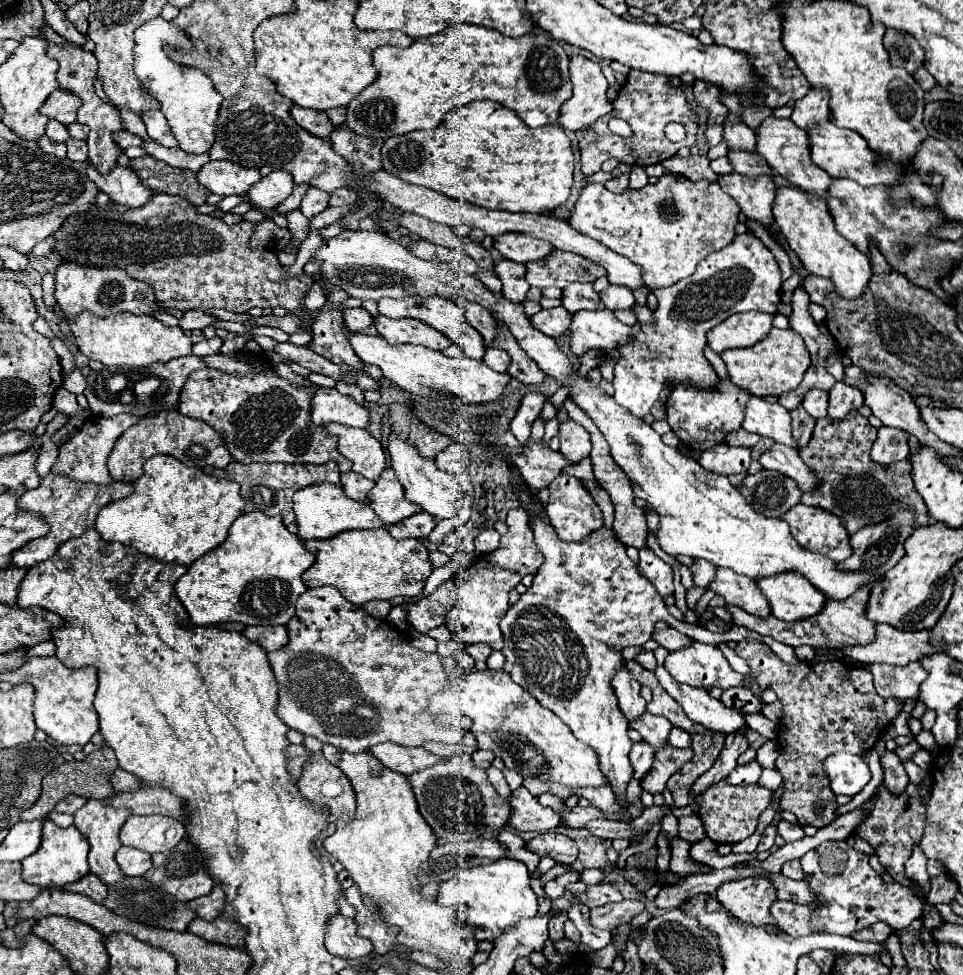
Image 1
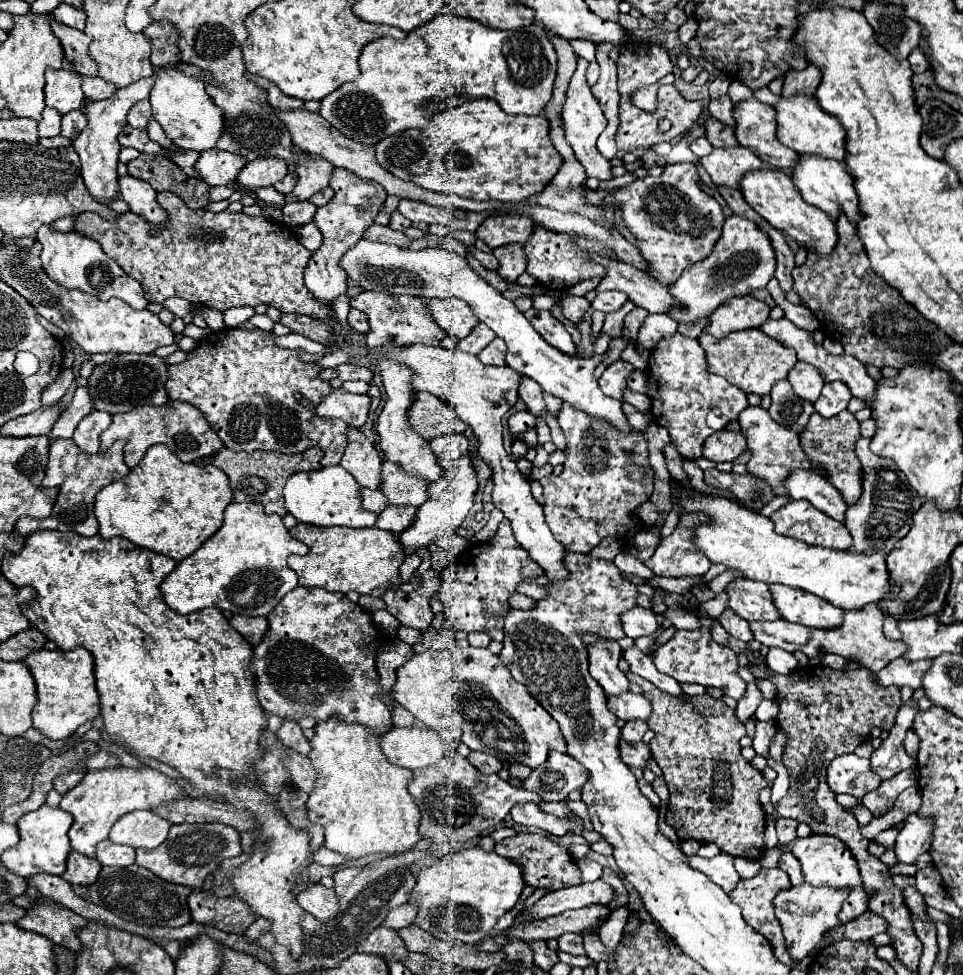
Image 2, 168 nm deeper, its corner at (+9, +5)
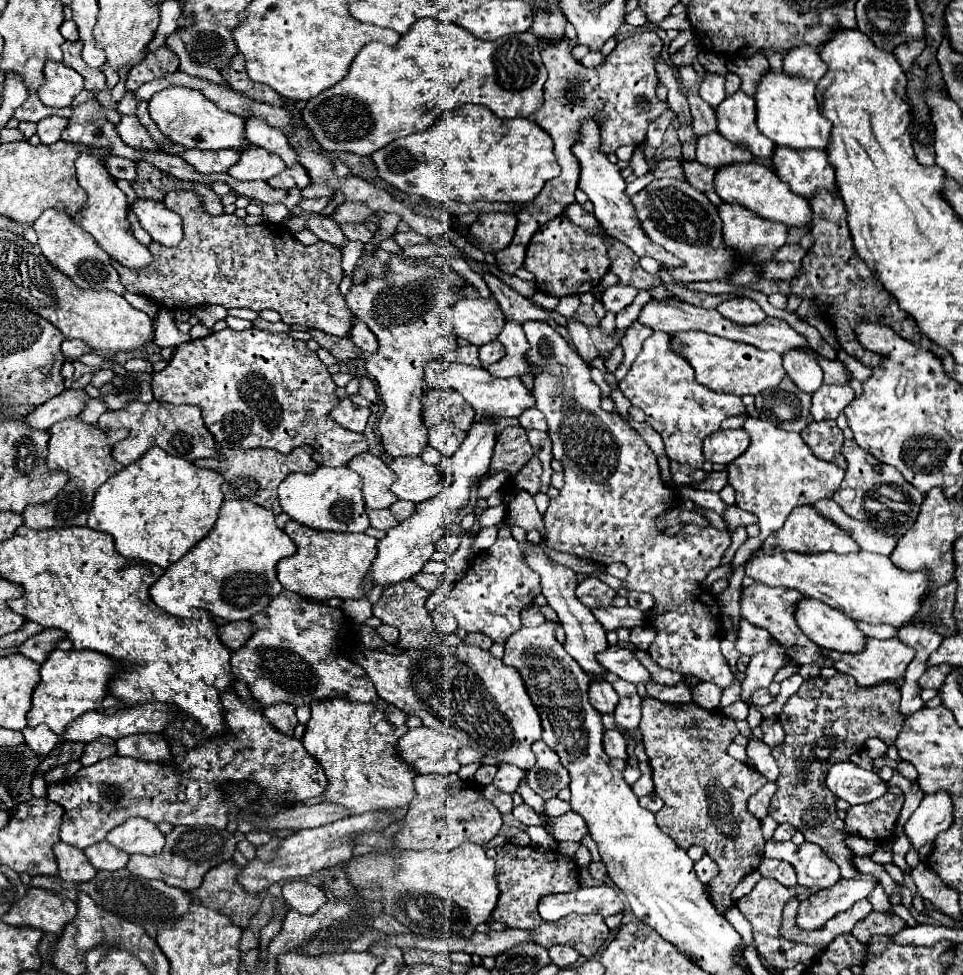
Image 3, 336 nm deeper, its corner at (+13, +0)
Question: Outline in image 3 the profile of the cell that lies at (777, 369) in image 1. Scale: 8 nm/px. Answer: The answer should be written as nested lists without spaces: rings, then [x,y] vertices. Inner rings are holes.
[[[686,331],[686,333],[670,333],[670,347],[684,355],[690,367],[696,371],[696,381],[708,389],[718,393],[734,393],[742,395],[756,395],[768,387],[776,387],[784,373],[782,355],[776,351],[762,351],[754,345],[730,341],[718,335],[710,335],[704,331]]]

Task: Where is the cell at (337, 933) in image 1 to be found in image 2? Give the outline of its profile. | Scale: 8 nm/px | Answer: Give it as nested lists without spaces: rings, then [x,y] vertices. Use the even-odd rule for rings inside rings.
[[[312,884],[302,890],[298,894],[298,904],[320,922],[330,922],[338,914],[338,898],[334,890],[324,888],[322,884]]]

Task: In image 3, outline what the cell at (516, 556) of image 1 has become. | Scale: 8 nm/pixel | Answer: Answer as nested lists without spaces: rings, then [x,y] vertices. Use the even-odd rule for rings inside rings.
[[[500,527],[496,543],[474,557],[466,575],[438,605],[438,611],[454,615],[460,631],[482,631],[496,643],[506,643],[506,639],[522,627],[520,611],[534,601],[536,595],[540,595],[538,575],[530,571],[526,563],[522,563],[522,551],[518,551],[512,531],[508,527]]]

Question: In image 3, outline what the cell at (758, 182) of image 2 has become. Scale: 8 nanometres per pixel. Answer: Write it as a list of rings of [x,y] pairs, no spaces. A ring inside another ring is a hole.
[[[758,161],[720,167],[720,171],[716,171],[716,175],[714,175],[714,191],[718,193],[718,197],[724,203],[740,203],[746,209],[750,209],[770,221],[780,221],[790,227],[804,227],[804,225],[810,225],[810,221],[812,221],[810,203],[806,199],[802,199],[800,195],[794,195],[790,191],[790,187],[786,187],[786,183],[776,179],[776,173],[770,167],[766,167]]]

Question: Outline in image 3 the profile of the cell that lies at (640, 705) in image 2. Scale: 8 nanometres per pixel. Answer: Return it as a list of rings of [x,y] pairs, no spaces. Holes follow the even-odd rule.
[[[590,681],[588,701],[600,713],[612,713],[618,705],[618,695],[608,681]]]

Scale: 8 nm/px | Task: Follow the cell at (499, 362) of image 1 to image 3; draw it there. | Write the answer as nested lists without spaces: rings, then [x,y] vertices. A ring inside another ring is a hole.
[[[490,341],[490,343],[482,345],[482,347],[478,347],[478,355],[480,355],[482,367],[488,367],[488,365],[496,363],[498,359],[502,359],[502,355],[506,355],[506,351],[504,351],[500,341]]]

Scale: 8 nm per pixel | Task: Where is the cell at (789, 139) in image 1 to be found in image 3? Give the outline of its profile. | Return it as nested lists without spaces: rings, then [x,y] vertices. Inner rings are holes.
[[[744,91],[726,95],[726,99],[716,109],[718,133],[728,141],[748,147],[754,157],[772,157],[774,145],[756,127],[756,103],[754,97]]]

